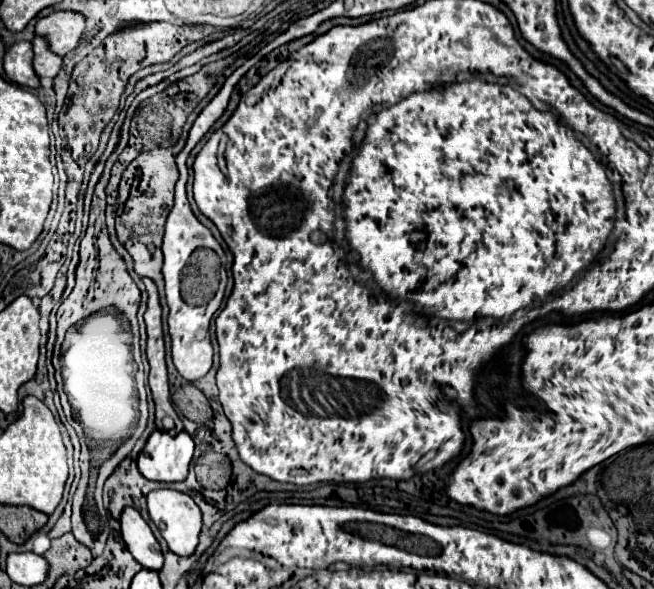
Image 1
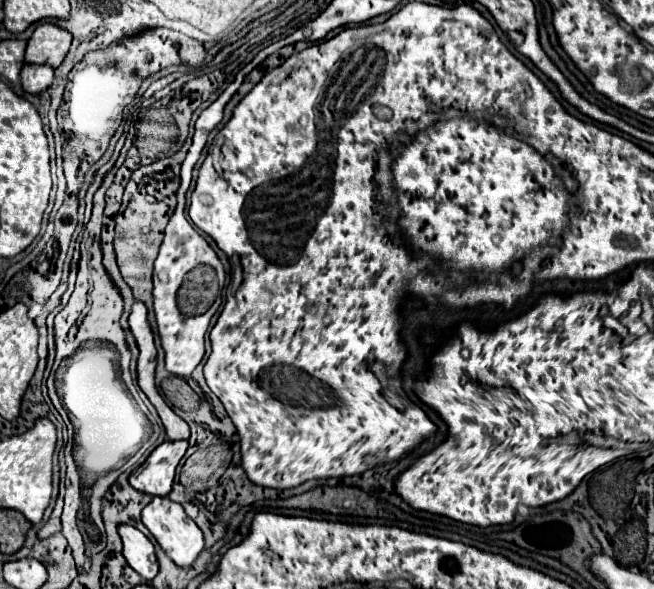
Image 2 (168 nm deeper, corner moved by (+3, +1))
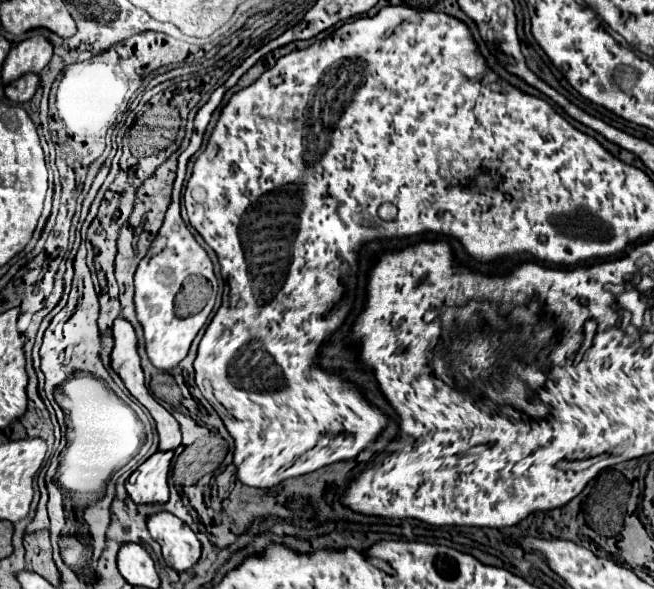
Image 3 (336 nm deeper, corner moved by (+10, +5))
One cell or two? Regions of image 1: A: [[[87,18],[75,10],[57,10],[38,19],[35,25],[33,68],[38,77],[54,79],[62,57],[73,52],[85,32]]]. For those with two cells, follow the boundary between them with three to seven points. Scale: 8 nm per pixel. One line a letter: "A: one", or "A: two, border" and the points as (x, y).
A: two, border (36, 34), (43, 35), (50, 47), (61, 58)

